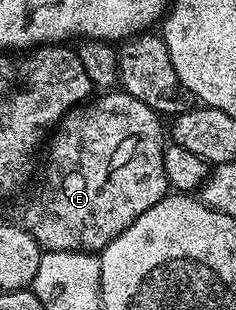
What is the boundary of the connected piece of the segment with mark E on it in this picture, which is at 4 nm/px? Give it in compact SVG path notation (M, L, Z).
M105 92L97 97L67 111L52 131L52 134L54 133L53 143L49 146L49 163L45 166L45 179L41 182L41 195L26 208L25 219L23 219L25 229L31 232L31 236L39 243L42 251L84 250L86 252L100 252L107 244L111 244L111 240L115 240L115 236L122 234L136 218L143 216L143 212L147 212L147 208L159 204L159 200L170 193L171 187L167 180L167 172L163 172L163 152L167 145L167 130L166 127L165 130L161 127L162 115L147 104L143 104L143 100L135 100L135 96L124 92Z

